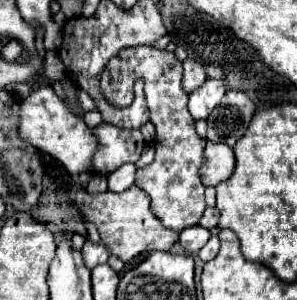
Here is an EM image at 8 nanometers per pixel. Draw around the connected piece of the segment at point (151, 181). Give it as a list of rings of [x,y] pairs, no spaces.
[[[155,59],[149,61],[155,69],[141,71],[145,77],[145,97],[151,111],[151,123],[155,125],[155,159],[151,165],[137,169],[135,185],[151,197],[151,211],[173,231],[197,225],[205,211],[205,187],[199,179],[199,169],[205,161],[205,141],[195,133],[195,121],[187,111],[187,93],[181,85],[183,67],[179,59]]]

